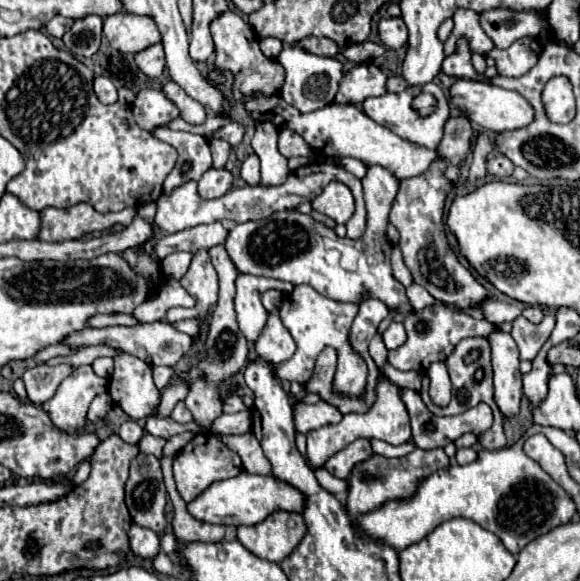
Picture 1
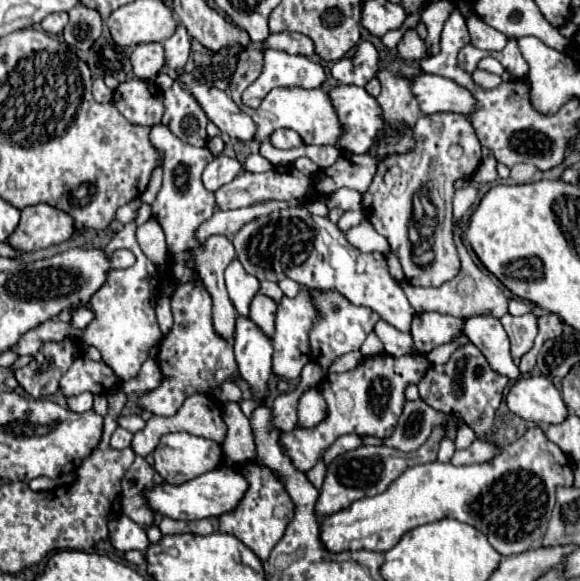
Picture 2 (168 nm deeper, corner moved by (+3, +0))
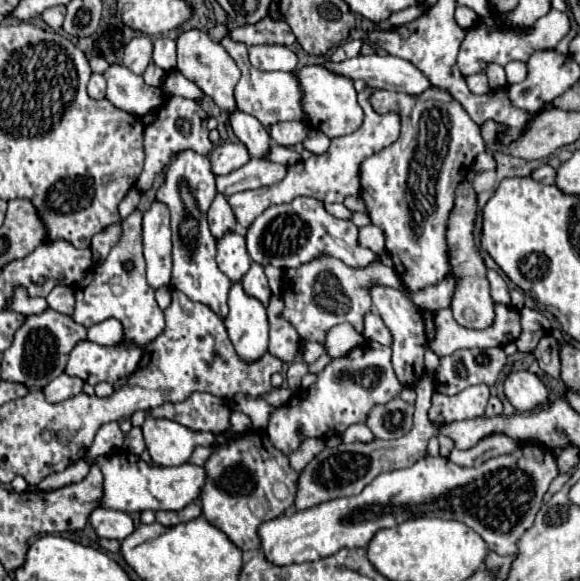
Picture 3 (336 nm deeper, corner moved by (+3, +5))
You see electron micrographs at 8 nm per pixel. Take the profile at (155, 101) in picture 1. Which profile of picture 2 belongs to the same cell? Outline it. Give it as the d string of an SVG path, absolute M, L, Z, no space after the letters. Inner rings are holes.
M141 78L121 82L113 94L113 104L131 124L139 126L161 124L165 112L161 88L155 82Z

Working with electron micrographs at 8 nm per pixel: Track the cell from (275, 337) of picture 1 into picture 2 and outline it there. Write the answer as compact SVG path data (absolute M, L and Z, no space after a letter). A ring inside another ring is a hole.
M257 294L251 302L251 312L249 312L249 318L257 324L257 328L261 328L261 332L265 332L265 336L273 338L273 332L275 332L275 310L277 310L277 304L263 296L263 294Z

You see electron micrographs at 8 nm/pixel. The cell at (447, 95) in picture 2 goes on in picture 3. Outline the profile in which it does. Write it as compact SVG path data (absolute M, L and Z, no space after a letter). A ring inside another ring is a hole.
M357 55L357 59L345 59L341 63L327 59L321 65L335 75L343 75L353 81L363 79L375 89L419 95L431 87L429 79L417 67L393 55Z

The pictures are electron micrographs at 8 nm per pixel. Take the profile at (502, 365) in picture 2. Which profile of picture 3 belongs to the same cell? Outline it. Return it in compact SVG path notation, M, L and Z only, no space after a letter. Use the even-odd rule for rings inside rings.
M461 181L457 185L455 197L453 197L453 211L449 211L449 227L445 231L447 239L447 255L449 255L449 267L455 281L455 293L451 297L451 311L459 325L469 329L485 329L493 323L493 299L489 295L489 281L487 281L487 267L485 261L475 245L473 229L475 229L475 217L477 217L477 193L471 185L471 181Z

